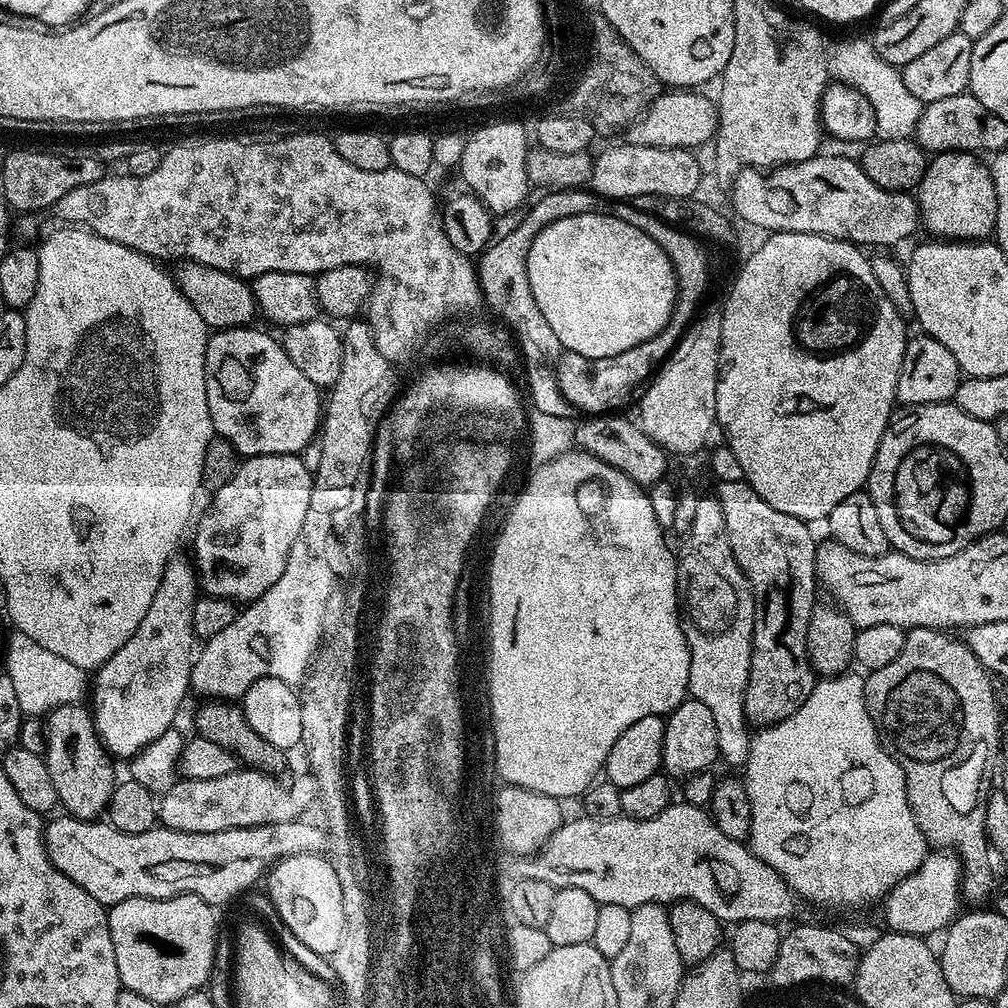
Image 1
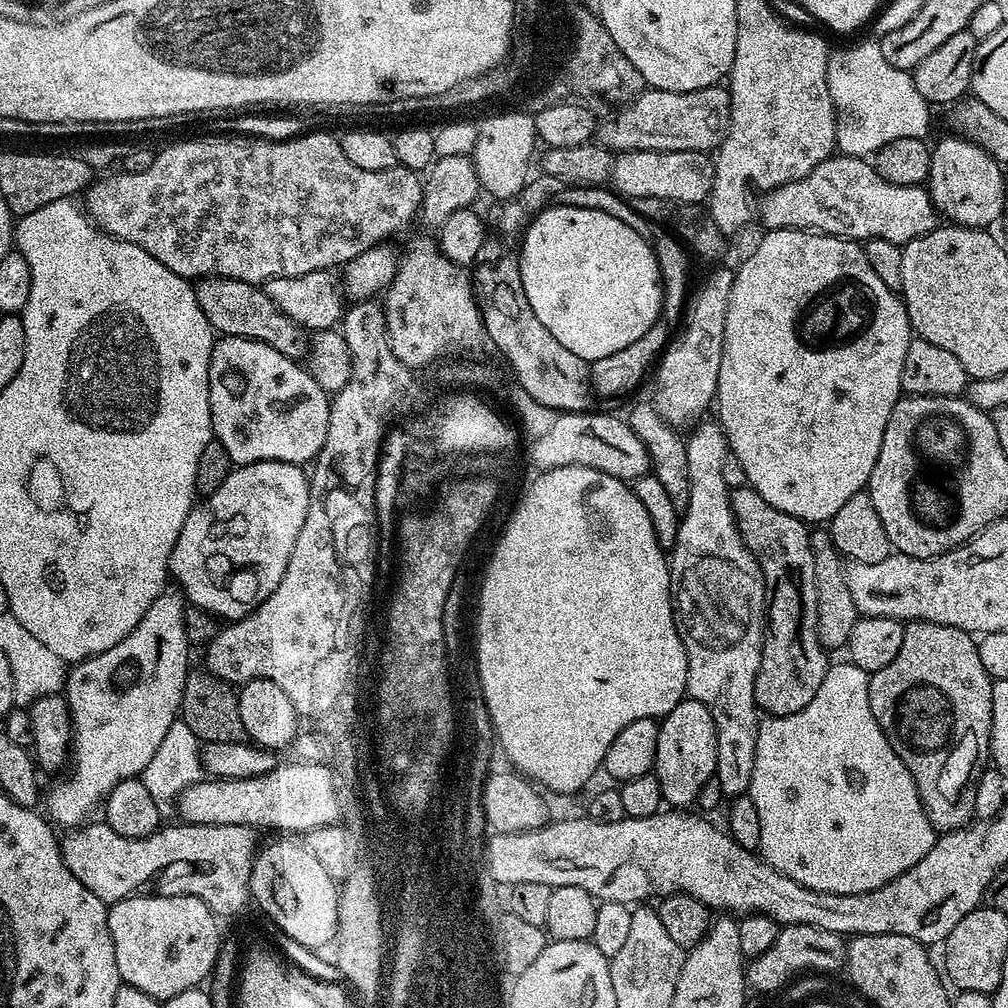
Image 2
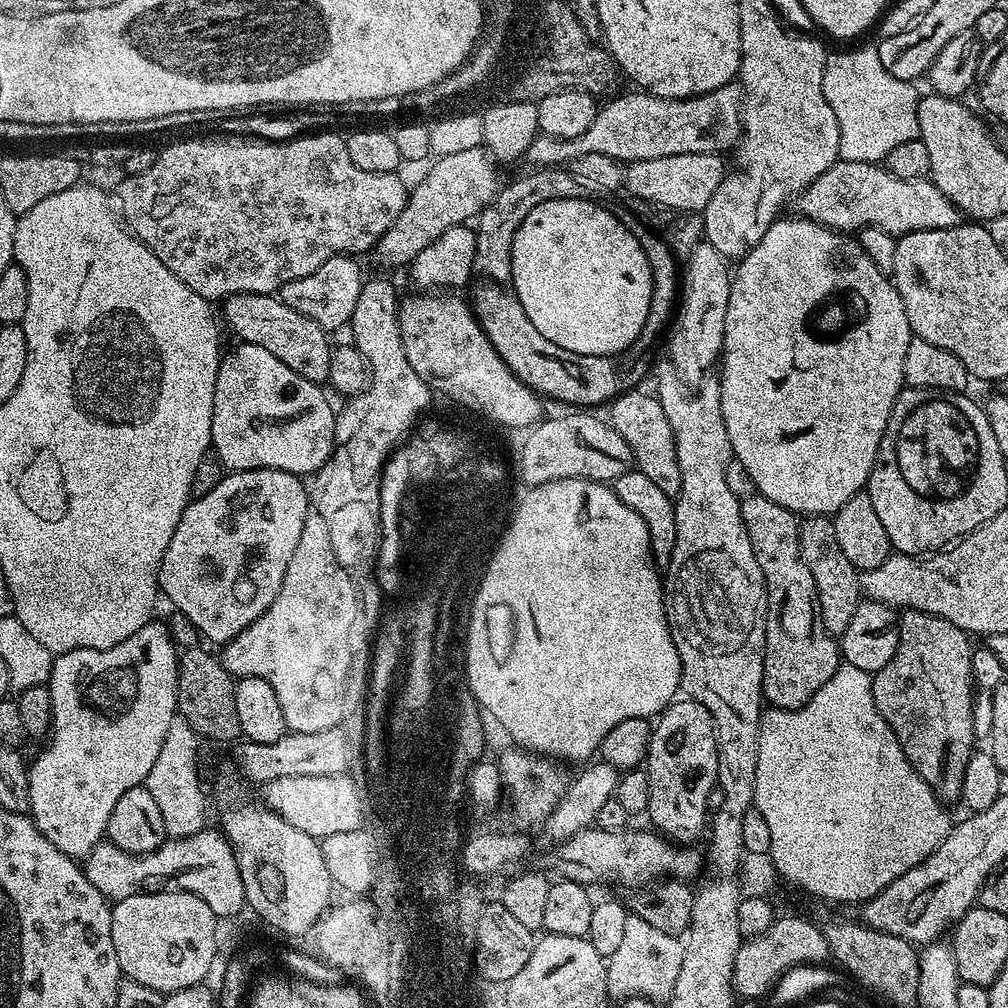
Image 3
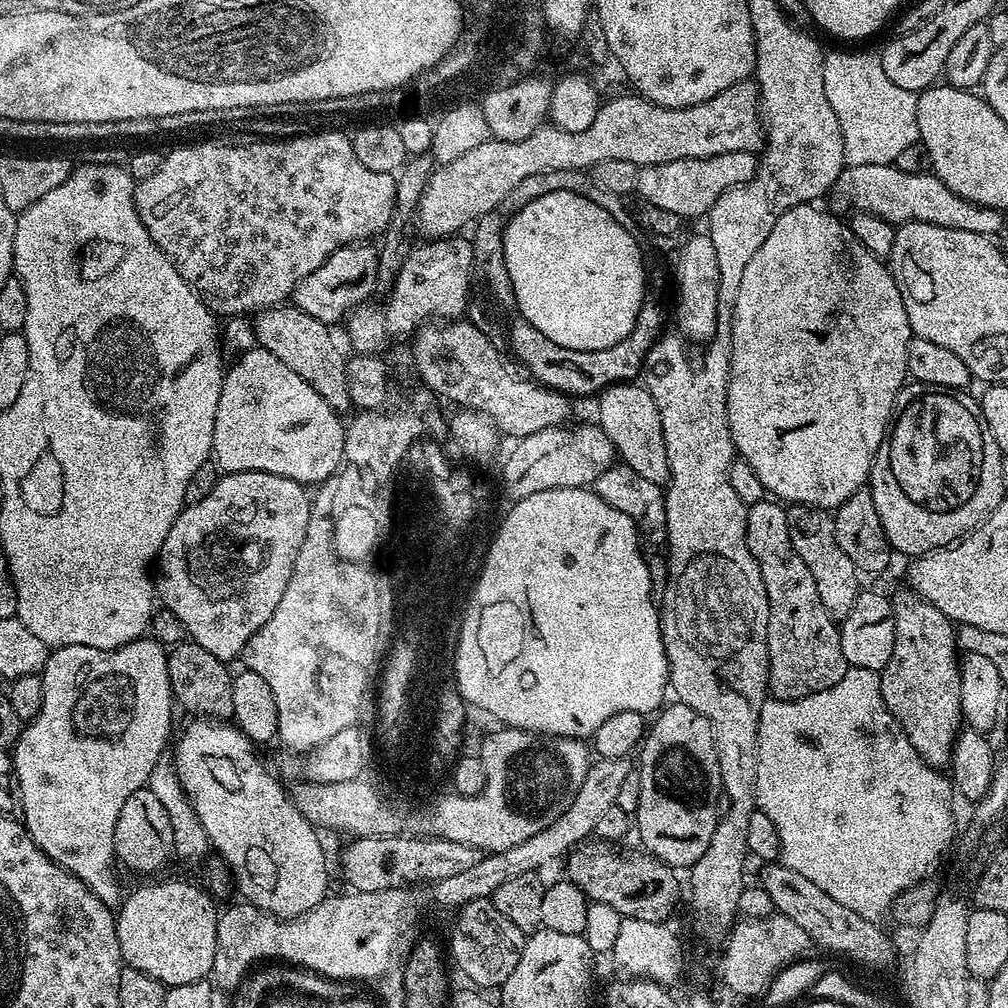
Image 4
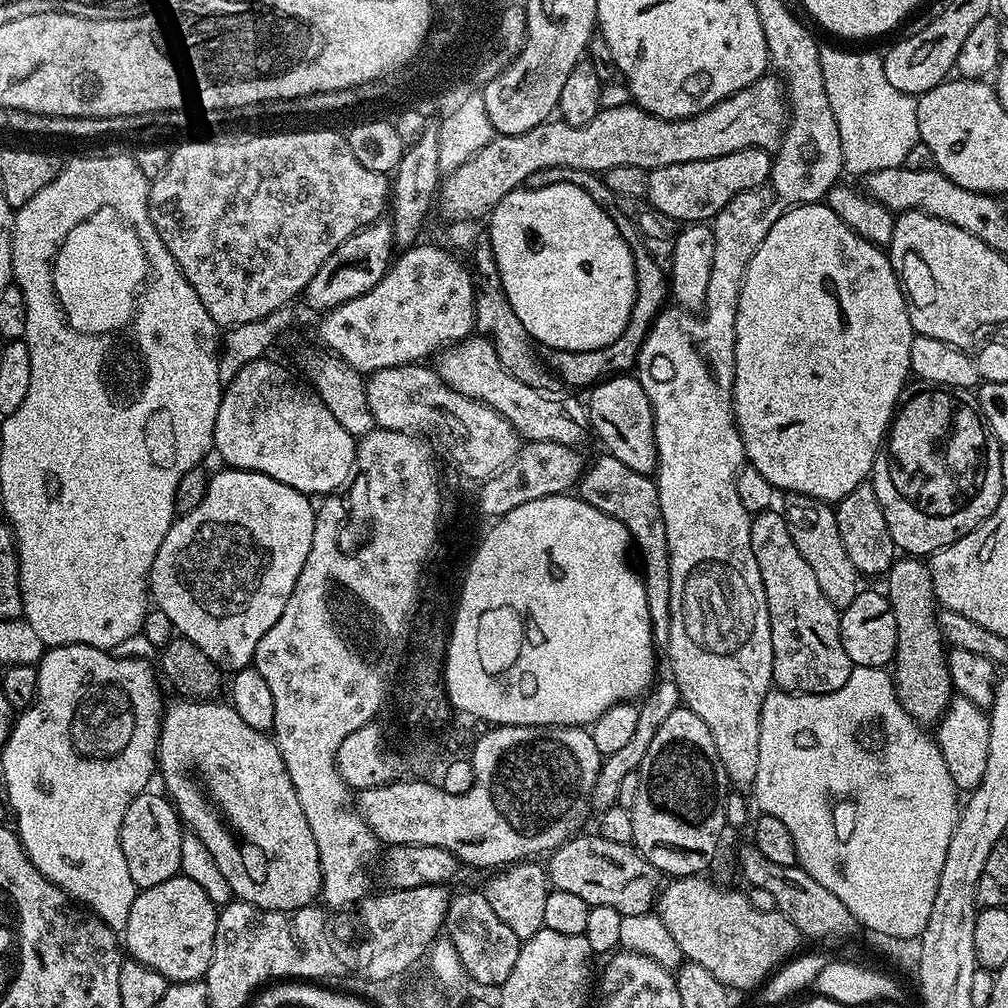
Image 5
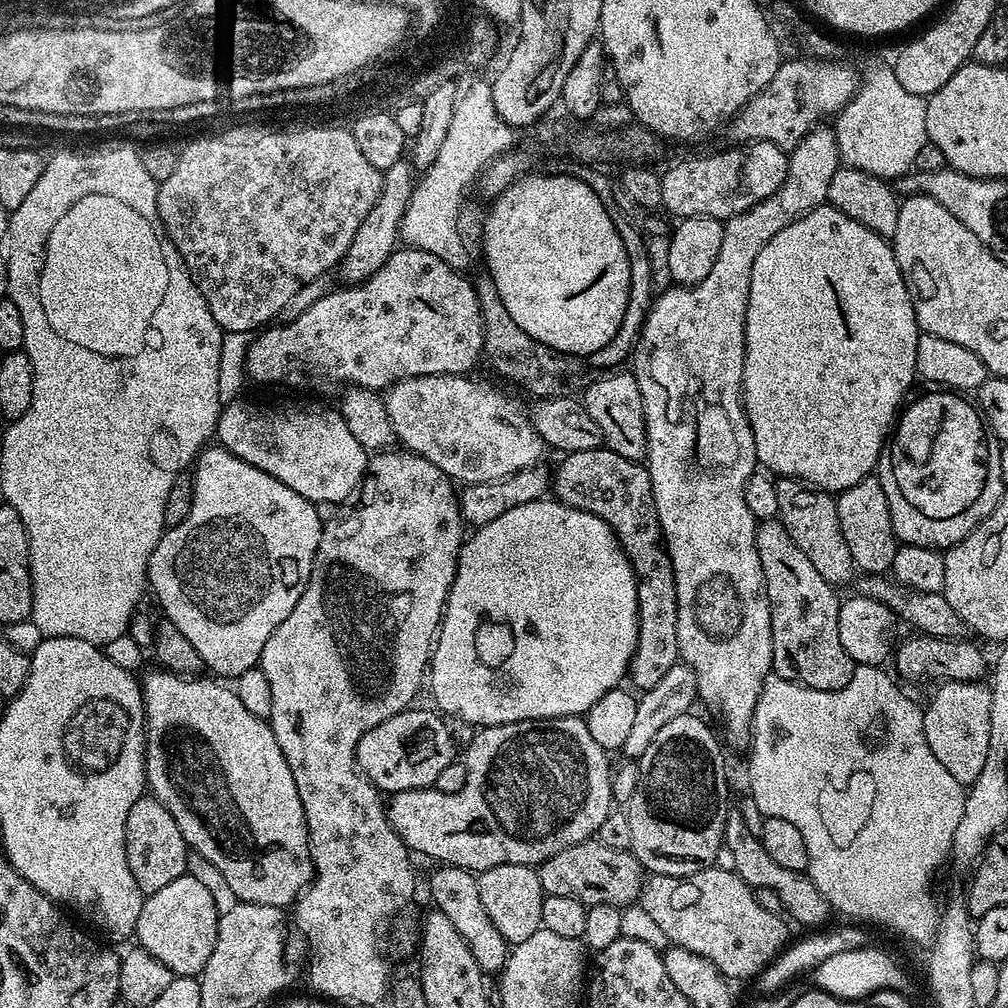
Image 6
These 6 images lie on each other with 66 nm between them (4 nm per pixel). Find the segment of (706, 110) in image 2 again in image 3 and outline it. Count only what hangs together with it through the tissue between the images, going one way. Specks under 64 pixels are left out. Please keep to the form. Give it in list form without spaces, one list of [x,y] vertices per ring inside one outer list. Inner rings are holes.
[[[733,82],[726,86],[718,86],[718,90],[710,90],[701,96],[691,96],[685,100],[671,100],[661,96],[651,96],[643,90],[631,90],[625,96],[613,95],[608,105],[601,107],[596,113],[594,122],[590,122],[590,130],[573,140],[550,138],[537,135],[536,141],[528,147],[527,159],[532,159],[533,165],[540,168],[568,166],[574,158],[582,154],[606,154],[621,162],[645,160],[646,158],[670,158],[670,154],[706,154],[715,152],[724,154],[735,149],[742,135],[744,118],[744,90],[739,83]]]

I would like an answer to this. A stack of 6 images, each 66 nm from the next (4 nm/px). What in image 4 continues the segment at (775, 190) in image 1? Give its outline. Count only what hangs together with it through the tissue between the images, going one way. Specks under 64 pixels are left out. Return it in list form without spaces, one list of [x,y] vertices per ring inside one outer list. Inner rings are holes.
[[[895,164],[845,167],[832,186],[831,200],[831,207],[840,214],[869,212],[897,226],[917,220],[954,230],[970,230],[970,234],[991,237],[1003,230],[1006,220],[1005,213],[978,206],[974,202],[966,202],[966,198],[958,198],[958,194],[954,194],[954,190],[950,190],[950,186],[946,186],[946,182],[942,182],[938,177],[928,172],[906,174],[898,170]]]

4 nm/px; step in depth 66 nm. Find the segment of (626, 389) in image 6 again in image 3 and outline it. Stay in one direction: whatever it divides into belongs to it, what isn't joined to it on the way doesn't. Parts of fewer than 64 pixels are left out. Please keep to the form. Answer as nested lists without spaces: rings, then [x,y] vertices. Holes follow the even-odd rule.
[[[638,391],[622,392],[611,401],[610,423],[618,434],[622,434],[626,446],[630,446],[630,454],[638,471],[646,474],[646,478],[650,478],[662,494],[675,498],[680,495],[682,470],[678,470],[678,454],[674,446],[674,430],[670,430],[670,418],[666,418],[666,410],[662,410],[659,400],[651,391]]]

